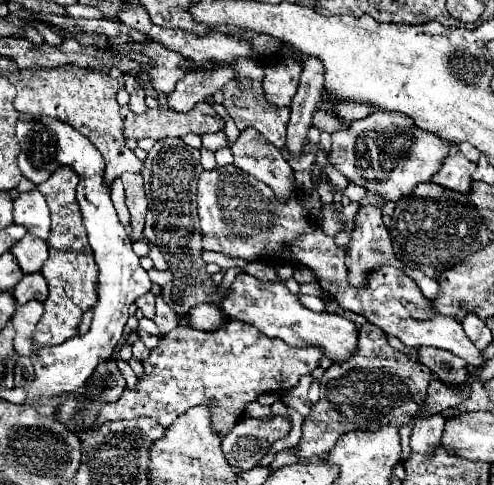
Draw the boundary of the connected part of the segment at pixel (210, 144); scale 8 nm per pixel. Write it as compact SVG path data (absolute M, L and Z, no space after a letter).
M223 131L219 133L211 133L211 135L203 135L203 147L205 149L211 149L211 151L217 151L219 147L225 147L229 141L227 141L227 135Z

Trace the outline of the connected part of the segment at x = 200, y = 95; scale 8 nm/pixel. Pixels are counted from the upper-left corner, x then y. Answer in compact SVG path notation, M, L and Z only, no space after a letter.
M215 67L215 69L199 69L183 77L175 91L169 97L169 107L175 111L191 111L195 103L213 97L221 91L231 79L235 79L233 67Z

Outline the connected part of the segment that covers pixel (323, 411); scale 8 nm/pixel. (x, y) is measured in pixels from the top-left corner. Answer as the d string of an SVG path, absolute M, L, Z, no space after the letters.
M371 323L359 327L357 343L357 351L349 359L333 363L319 379L319 403L313 405L311 417L303 423L301 441L293 447L299 459L323 457L331 447L335 447L343 433L353 429L375 431L389 423L407 425L417 417L417 411L423 405L431 371L415 359L415 353L391 349L387 335Z

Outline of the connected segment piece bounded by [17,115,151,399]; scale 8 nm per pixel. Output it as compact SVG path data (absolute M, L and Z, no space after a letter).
M21 115L17 119L17 139L19 139L19 155L17 165L29 181L35 185L43 183L57 167L69 165L79 175L79 189L77 189L77 203L81 207L83 225L87 229L89 245L95 255L95 263L99 267L99 301L95 305L91 329L87 335L71 337L57 347L37 347L31 355L35 367L35 381L27 391L29 399L49 397L71 393L79 389L93 369L111 357L115 345L123 335L123 327L129 319L129 307L141 295L151 289L151 279L147 271L139 265L139 257L131 249L131 239L125 233L119 215L111 201L111 187L105 183L105 161L97 147L75 127L51 117L31 117Z

